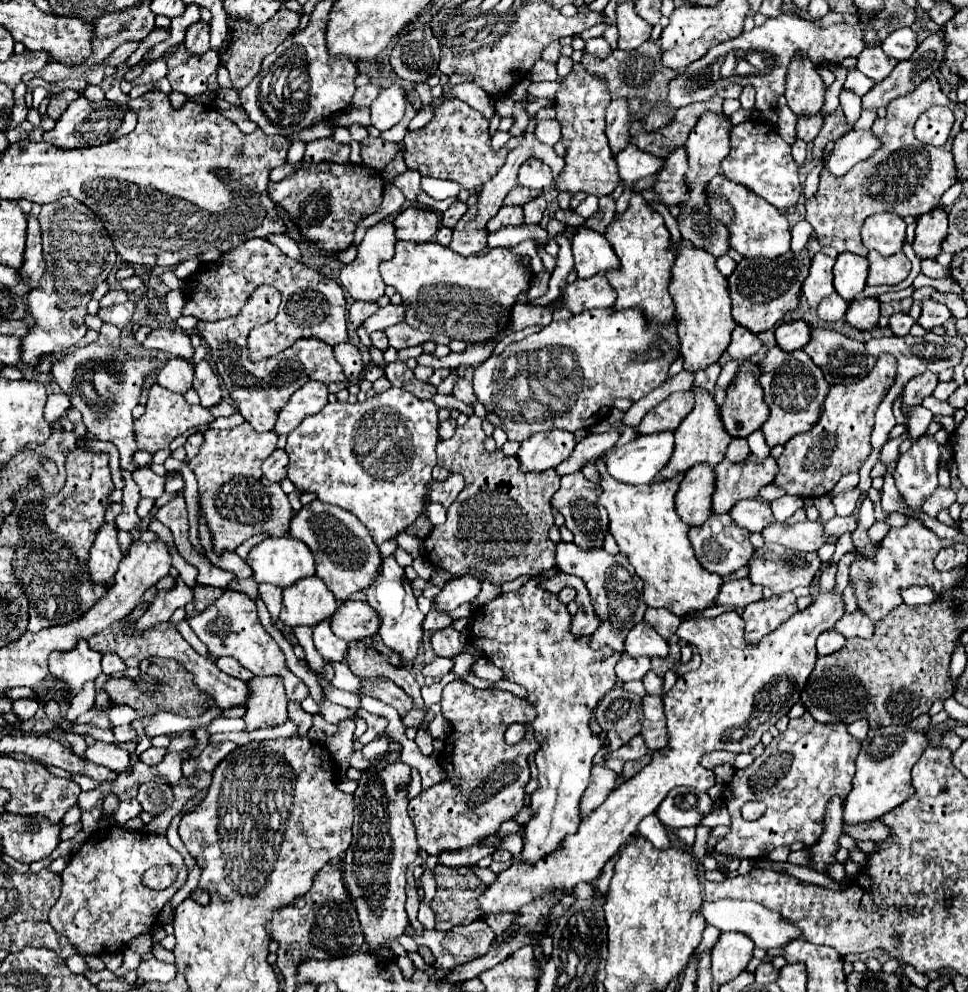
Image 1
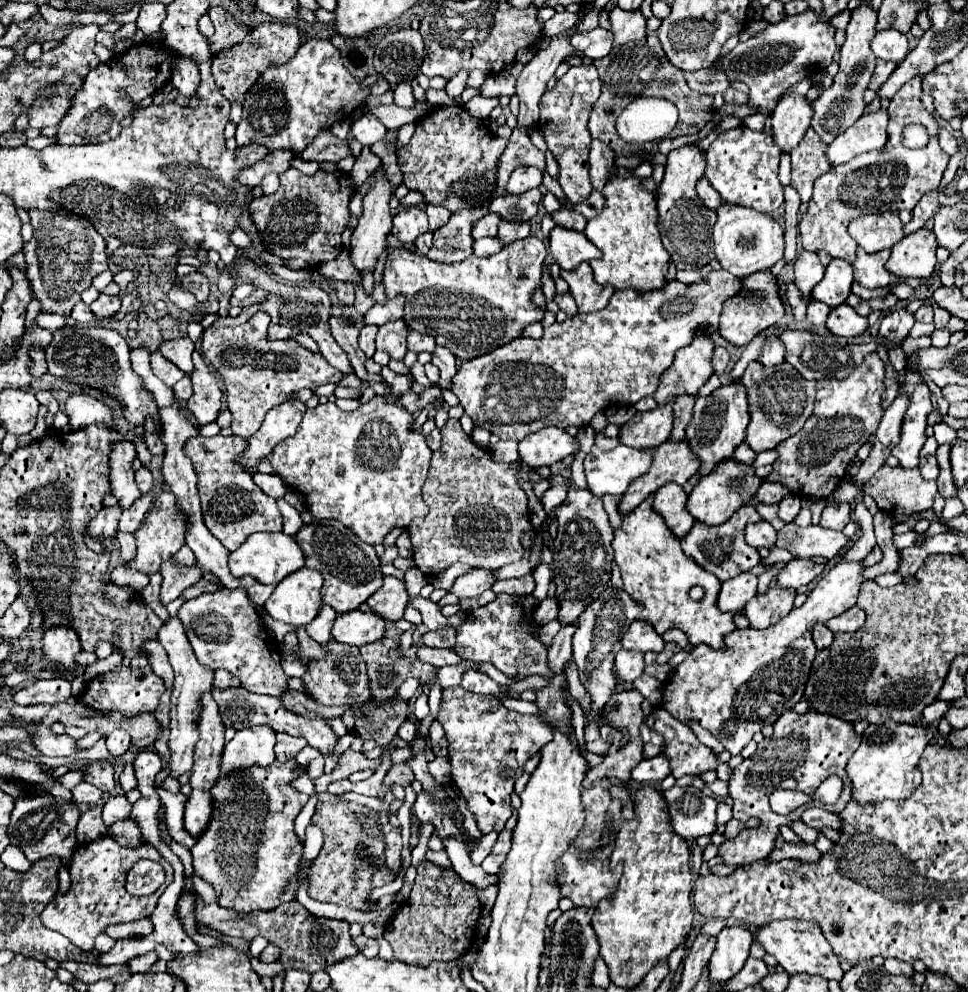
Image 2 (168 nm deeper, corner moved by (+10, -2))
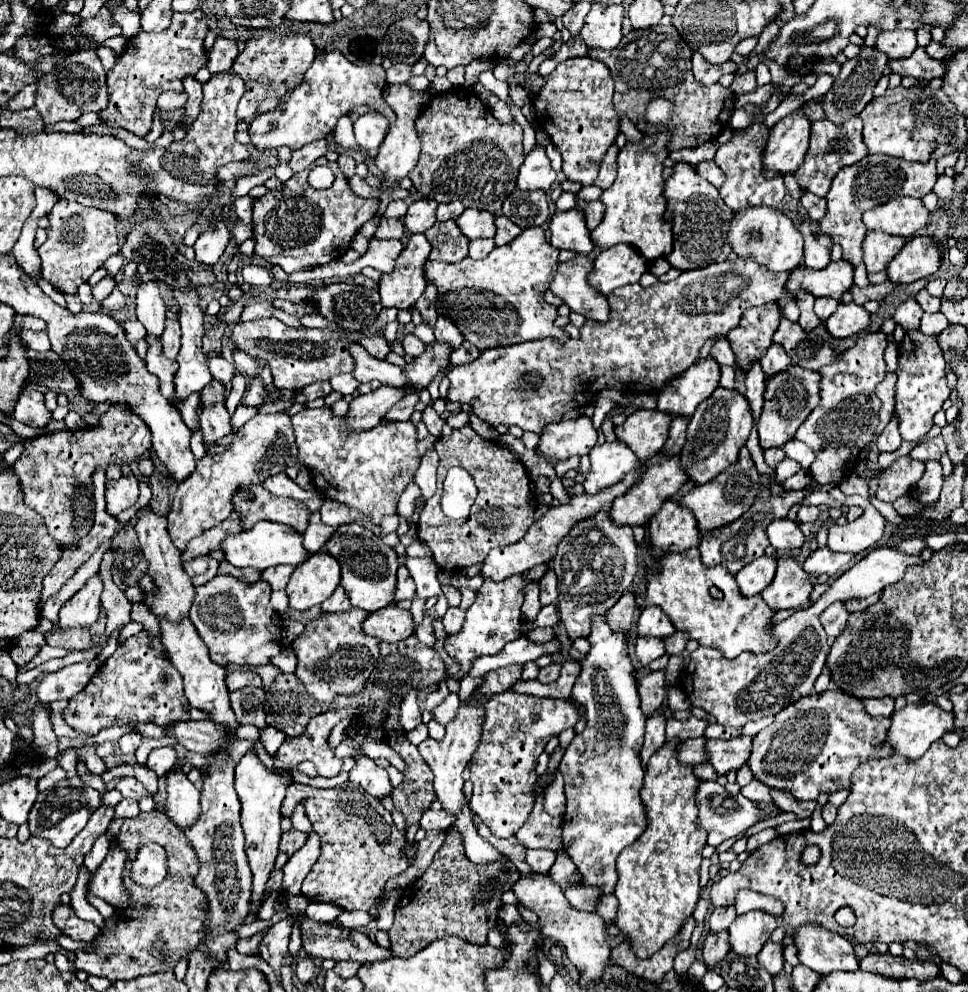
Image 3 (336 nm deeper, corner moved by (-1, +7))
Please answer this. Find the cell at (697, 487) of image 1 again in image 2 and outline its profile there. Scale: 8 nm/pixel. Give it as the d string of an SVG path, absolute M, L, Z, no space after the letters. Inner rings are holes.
M664 485L656 491L654 511L660 513L676 537L684 537L696 519L686 509L688 495L682 485Z

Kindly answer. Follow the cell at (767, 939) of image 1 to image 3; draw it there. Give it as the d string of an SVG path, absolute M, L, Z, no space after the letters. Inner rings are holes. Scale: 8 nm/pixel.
M801 926L795 928L793 940L799 948L801 964L819 972L821 976L829 972L855 972L859 968L859 960L855 956L853 944L821 926Z

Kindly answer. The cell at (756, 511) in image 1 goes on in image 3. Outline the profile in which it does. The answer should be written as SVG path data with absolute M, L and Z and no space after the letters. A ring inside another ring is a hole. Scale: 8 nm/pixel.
M775 520L769 528L767 528L767 536L773 548L777 550L797 550L803 546L805 536L801 532L801 528L793 522L793 520Z

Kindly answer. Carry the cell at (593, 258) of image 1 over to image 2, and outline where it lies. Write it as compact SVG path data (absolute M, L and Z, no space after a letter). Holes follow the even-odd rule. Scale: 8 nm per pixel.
M558 225L550 233L548 249L556 263L566 271L574 271L580 263L602 257L600 249L596 249L596 245L592 245L592 241L584 237L584 233L564 229Z

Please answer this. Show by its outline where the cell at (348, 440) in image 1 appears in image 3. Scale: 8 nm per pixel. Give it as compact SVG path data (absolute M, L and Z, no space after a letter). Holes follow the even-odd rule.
M317 408L295 414L291 422L297 436L299 462L311 470L315 488L325 498L371 516L375 524L385 514L397 512L399 496L419 468L417 430L409 420L383 422L369 432L349 434L345 416L333 416L329 408Z

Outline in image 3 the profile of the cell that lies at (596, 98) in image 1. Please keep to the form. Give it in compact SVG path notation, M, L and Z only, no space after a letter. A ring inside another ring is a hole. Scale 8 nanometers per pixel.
M569 58L545 78L541 90L533 96L533 110L537 124L549 134L551 144L563 156L563 174L581 182L583 186L593 184L607 148L619 134L619 118L611 104L613 80L609 68L593 58Z

